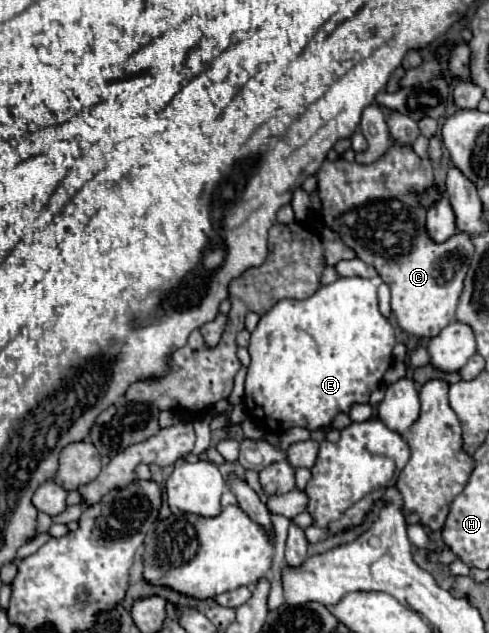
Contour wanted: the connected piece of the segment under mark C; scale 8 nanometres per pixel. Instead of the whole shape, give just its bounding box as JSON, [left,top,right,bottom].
[318,145,472,337]

